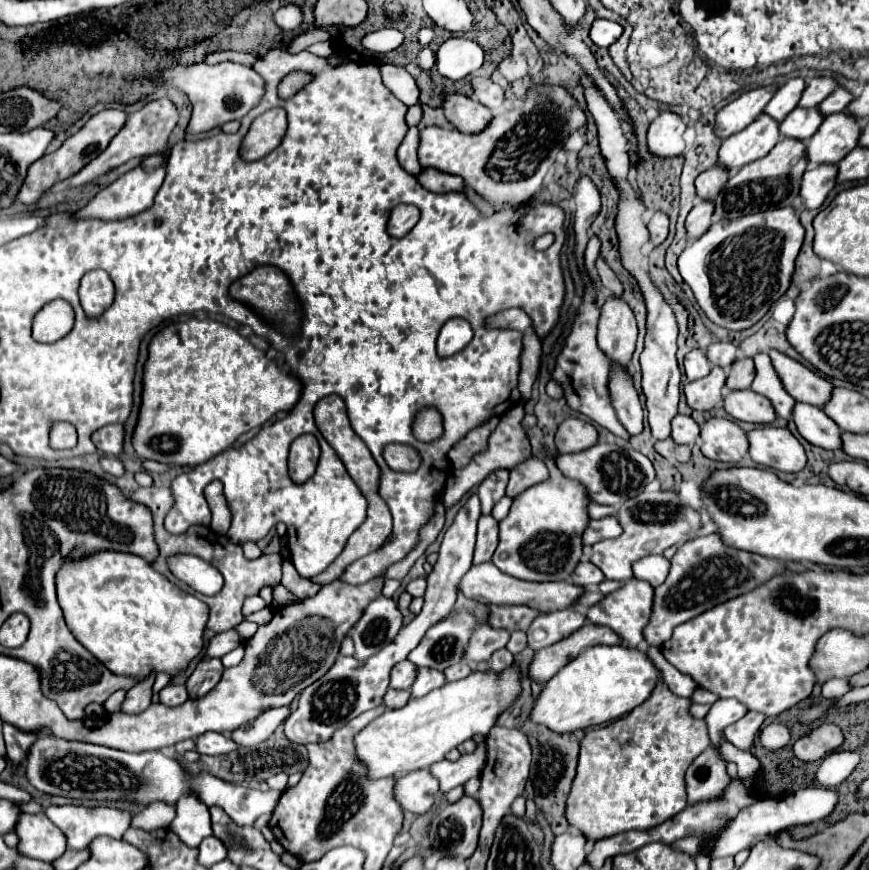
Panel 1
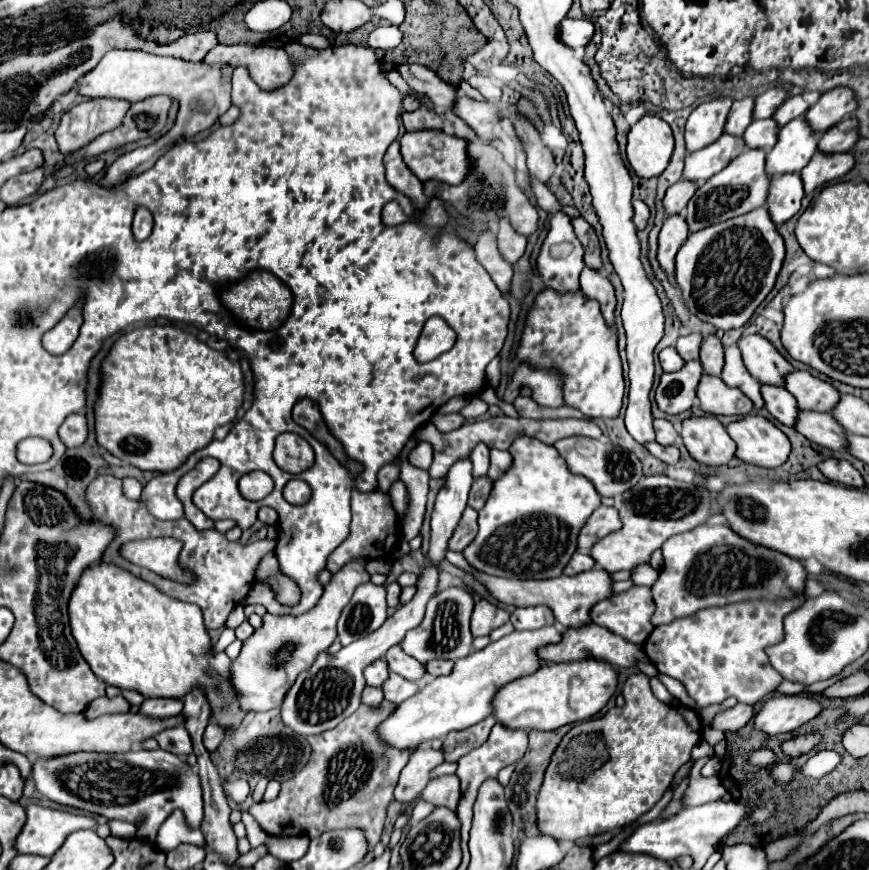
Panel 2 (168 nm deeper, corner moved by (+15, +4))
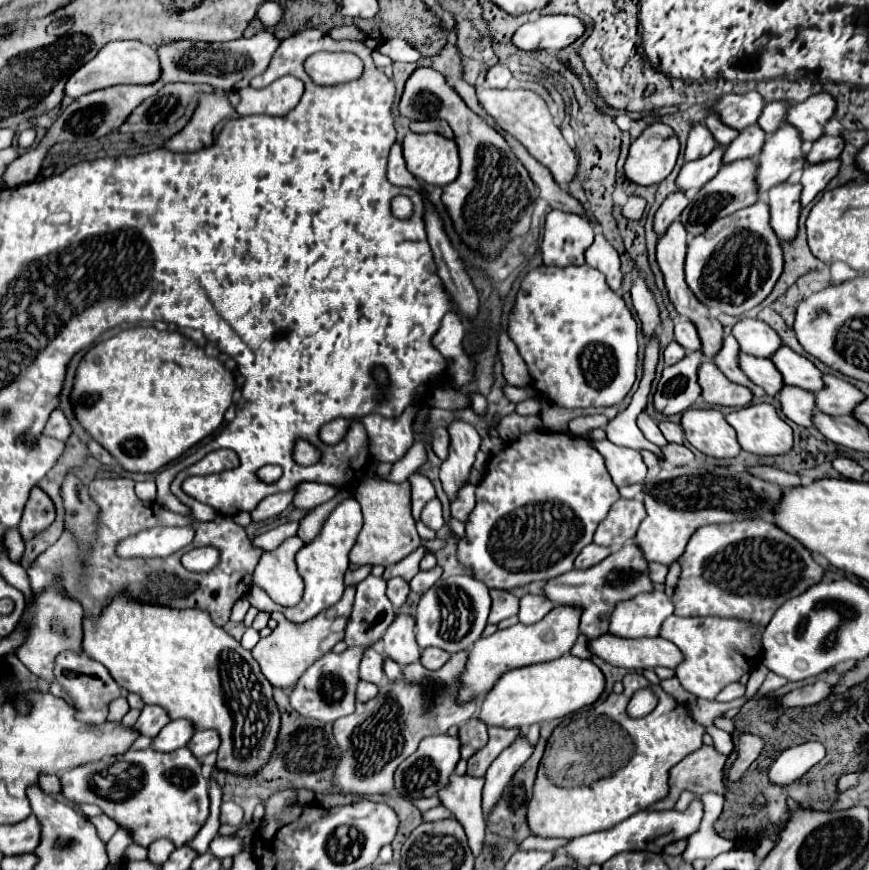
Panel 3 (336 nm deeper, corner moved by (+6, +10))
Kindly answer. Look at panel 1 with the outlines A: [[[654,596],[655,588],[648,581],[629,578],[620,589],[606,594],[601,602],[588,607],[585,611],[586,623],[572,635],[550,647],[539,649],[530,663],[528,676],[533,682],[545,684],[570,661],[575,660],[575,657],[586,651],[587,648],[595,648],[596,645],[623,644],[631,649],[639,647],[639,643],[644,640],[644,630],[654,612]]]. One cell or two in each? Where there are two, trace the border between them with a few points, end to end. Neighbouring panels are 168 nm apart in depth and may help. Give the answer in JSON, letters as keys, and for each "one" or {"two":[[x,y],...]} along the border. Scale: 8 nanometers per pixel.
{"A":{"two":[[587,621],[608,626],[623,643]]}}

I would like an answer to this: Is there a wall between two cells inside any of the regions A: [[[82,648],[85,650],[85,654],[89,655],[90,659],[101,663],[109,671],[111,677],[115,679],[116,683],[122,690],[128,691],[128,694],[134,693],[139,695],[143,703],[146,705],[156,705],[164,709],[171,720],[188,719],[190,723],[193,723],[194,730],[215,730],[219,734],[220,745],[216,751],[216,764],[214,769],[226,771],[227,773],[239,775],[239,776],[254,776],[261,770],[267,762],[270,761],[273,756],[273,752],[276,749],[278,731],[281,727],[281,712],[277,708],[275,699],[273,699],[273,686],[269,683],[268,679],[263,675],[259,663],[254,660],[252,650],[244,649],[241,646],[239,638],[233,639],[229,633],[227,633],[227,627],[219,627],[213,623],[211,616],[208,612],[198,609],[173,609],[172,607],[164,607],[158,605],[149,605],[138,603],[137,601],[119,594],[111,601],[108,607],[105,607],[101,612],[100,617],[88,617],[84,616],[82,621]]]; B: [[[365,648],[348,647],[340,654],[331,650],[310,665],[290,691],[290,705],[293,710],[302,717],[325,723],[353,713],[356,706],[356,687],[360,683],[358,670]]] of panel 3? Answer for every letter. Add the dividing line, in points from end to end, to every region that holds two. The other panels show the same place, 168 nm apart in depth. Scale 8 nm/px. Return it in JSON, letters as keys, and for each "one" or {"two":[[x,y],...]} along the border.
{"A":"one","B":"one"}

